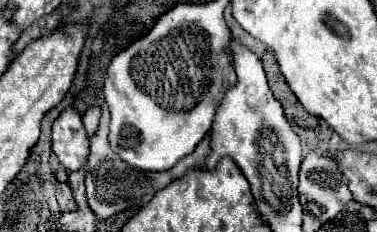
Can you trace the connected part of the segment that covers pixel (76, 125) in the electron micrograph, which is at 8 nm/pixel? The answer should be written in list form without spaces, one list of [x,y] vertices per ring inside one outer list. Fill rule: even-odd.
[[[75,107],[61,111],[53,123],[53,153],[67,171],[77,171],[89,155],[89,137]]]

